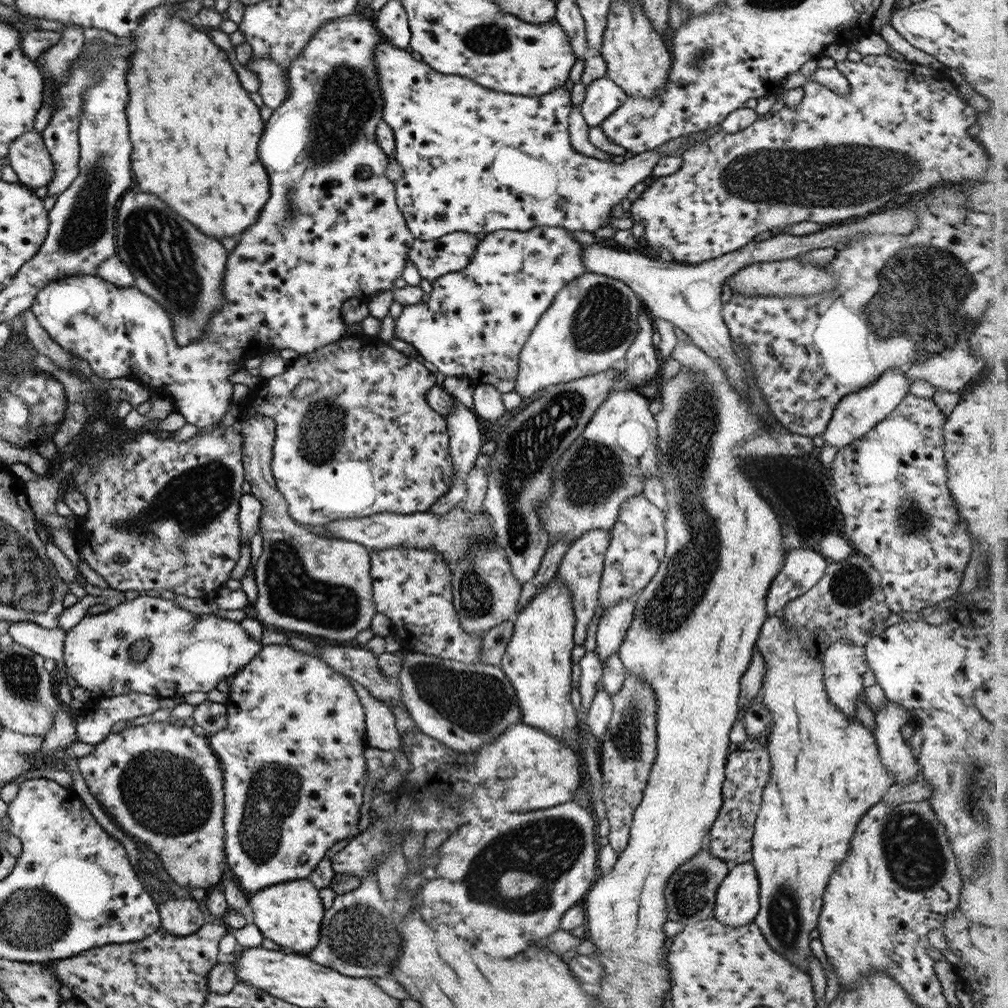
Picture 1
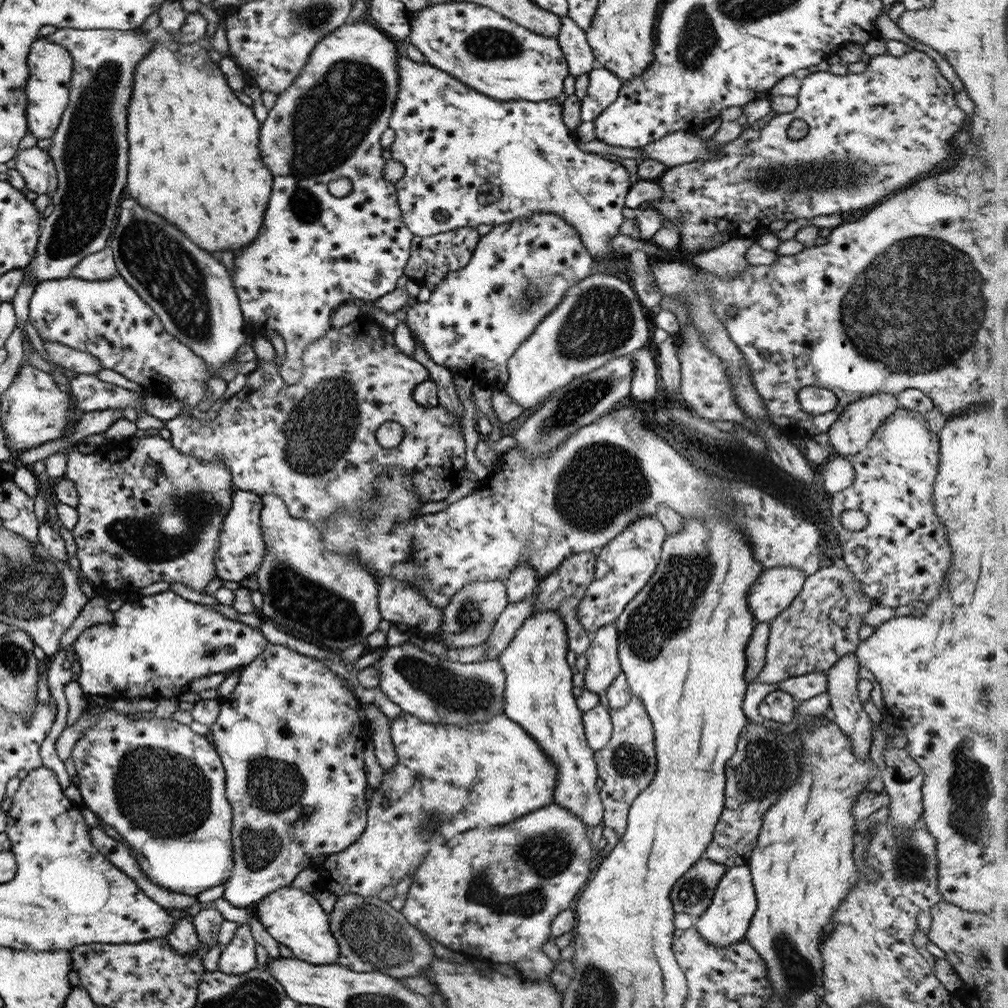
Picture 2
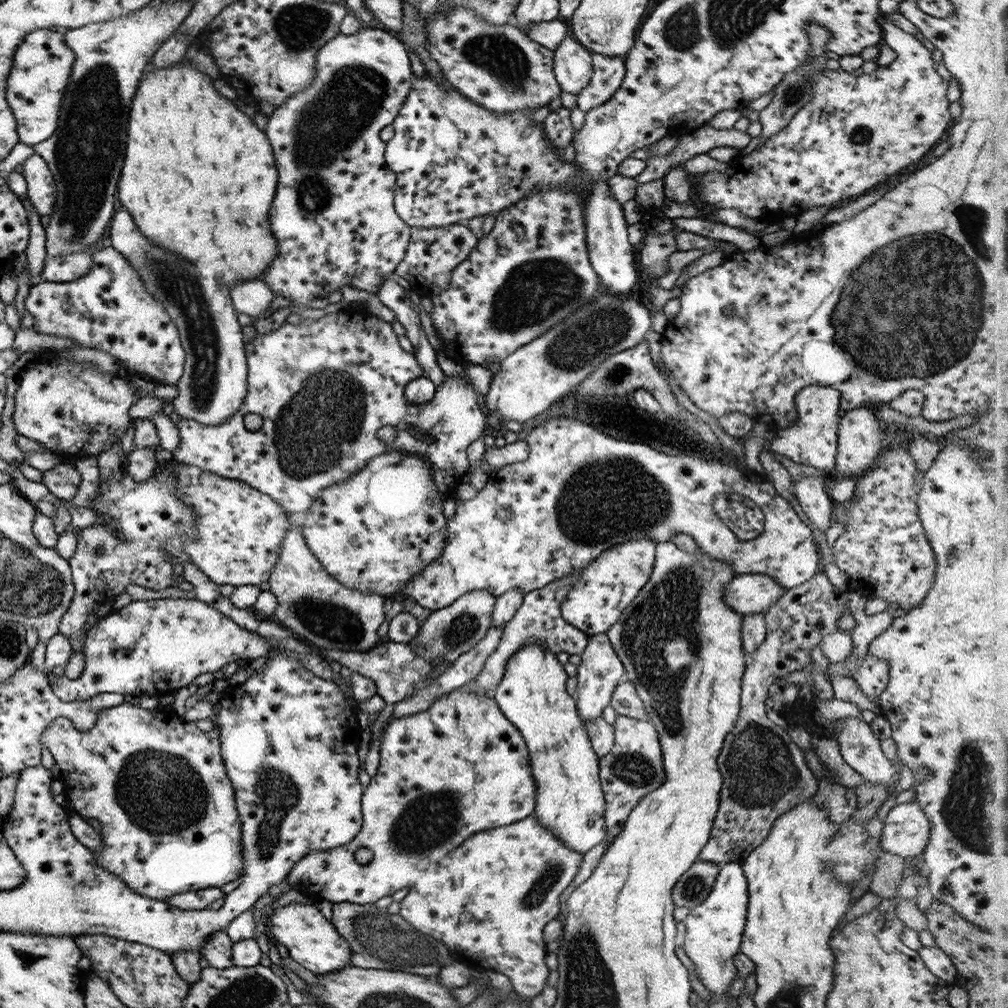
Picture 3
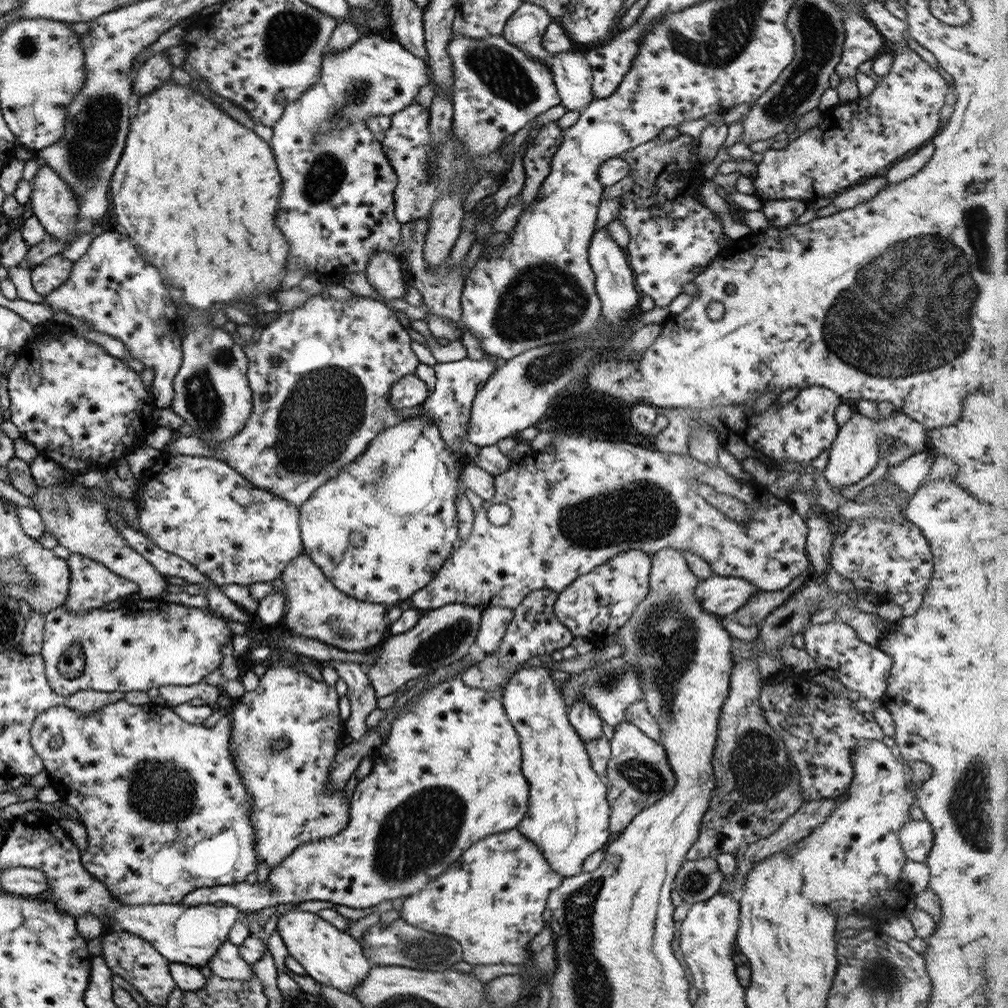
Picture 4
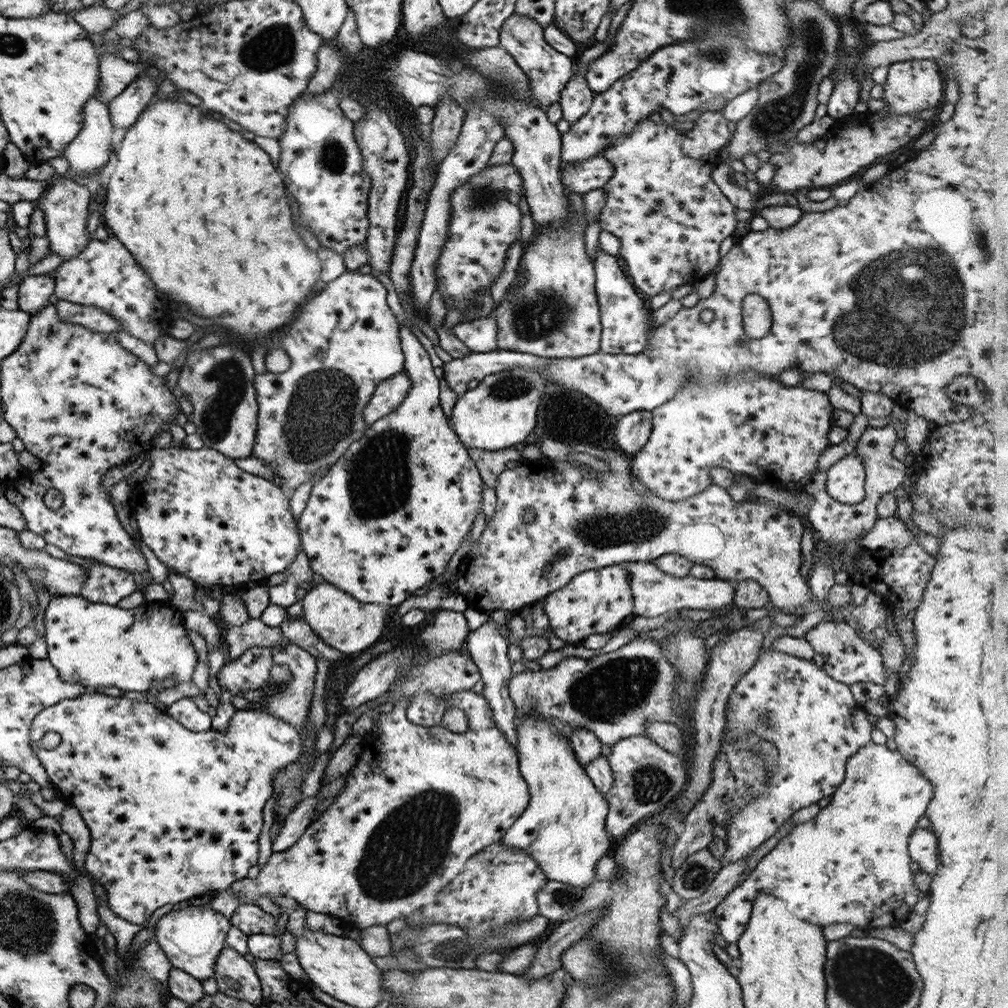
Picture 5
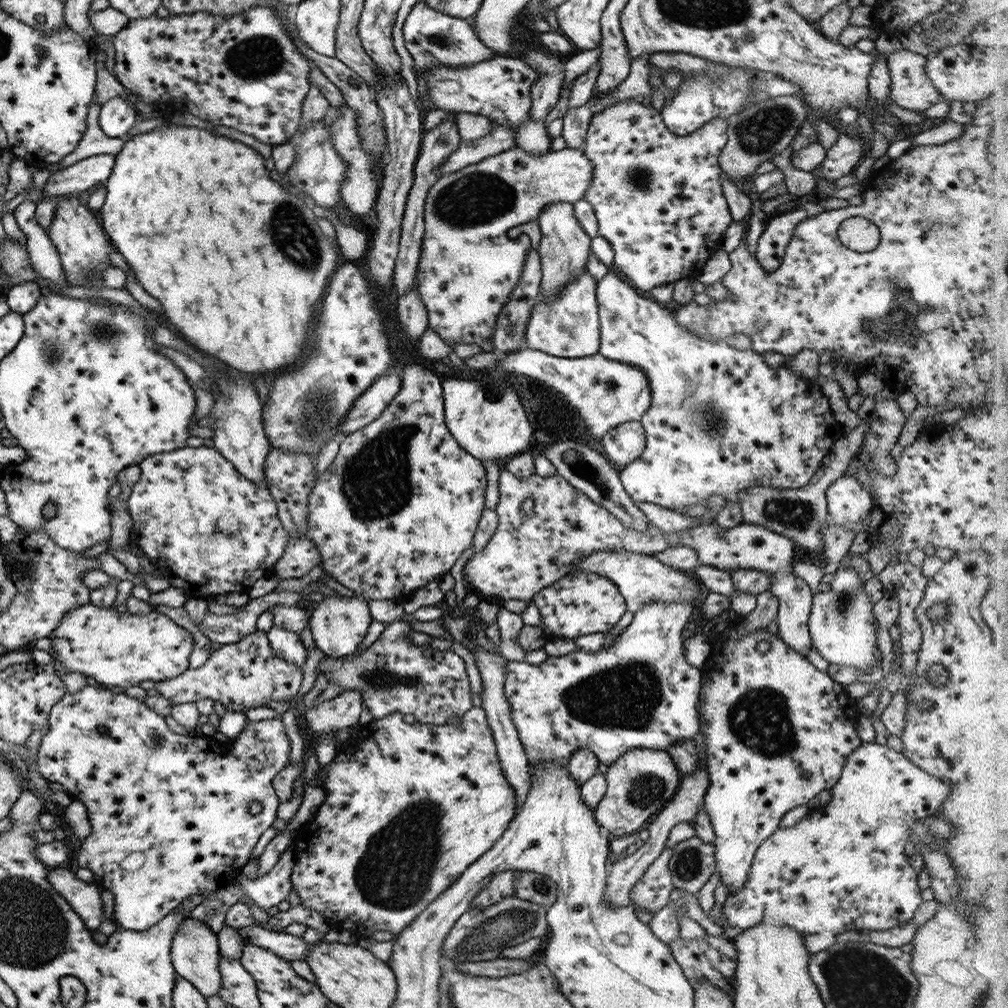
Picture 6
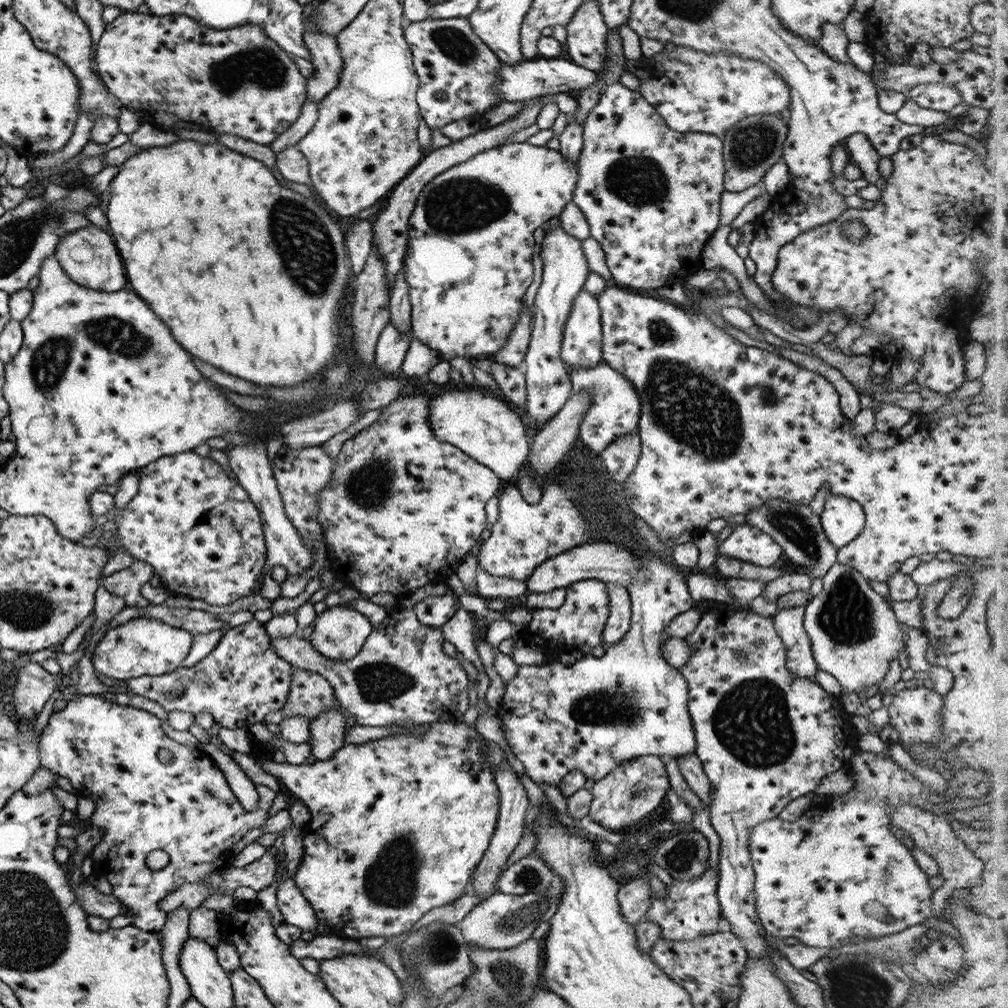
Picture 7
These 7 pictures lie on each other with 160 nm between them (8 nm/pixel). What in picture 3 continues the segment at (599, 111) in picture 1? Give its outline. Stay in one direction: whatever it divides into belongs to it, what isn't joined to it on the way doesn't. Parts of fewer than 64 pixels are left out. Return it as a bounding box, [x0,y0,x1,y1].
[576,55,624,112]

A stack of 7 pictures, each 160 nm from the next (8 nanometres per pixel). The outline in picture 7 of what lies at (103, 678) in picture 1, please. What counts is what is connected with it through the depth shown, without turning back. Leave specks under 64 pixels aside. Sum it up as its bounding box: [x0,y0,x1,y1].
[90,617,193,681]

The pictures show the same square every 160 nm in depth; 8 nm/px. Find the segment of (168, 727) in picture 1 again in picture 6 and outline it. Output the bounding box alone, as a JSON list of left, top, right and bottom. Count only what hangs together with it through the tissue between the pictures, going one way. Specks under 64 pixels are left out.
[36,685,289,931]

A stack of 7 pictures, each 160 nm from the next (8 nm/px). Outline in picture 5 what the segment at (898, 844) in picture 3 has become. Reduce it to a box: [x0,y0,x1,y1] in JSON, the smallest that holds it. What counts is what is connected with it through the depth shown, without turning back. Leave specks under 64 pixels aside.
[907,827,939,876]

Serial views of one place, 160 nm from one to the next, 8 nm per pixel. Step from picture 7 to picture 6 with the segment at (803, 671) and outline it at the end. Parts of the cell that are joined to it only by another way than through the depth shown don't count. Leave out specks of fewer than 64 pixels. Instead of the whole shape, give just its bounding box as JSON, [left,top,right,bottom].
[676,495,813,656]

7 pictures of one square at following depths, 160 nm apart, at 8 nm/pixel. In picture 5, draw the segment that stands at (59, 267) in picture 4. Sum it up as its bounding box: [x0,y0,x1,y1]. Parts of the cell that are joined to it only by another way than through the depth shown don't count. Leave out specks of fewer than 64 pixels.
[17,274,54,314]

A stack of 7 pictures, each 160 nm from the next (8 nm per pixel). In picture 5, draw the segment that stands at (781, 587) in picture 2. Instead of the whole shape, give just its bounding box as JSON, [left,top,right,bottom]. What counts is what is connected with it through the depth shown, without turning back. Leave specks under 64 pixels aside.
[622,560,734,618]

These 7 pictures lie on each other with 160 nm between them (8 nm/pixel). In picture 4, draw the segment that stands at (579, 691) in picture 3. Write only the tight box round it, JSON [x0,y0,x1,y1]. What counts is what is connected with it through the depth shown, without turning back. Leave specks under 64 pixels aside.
[567,699,602,744]

